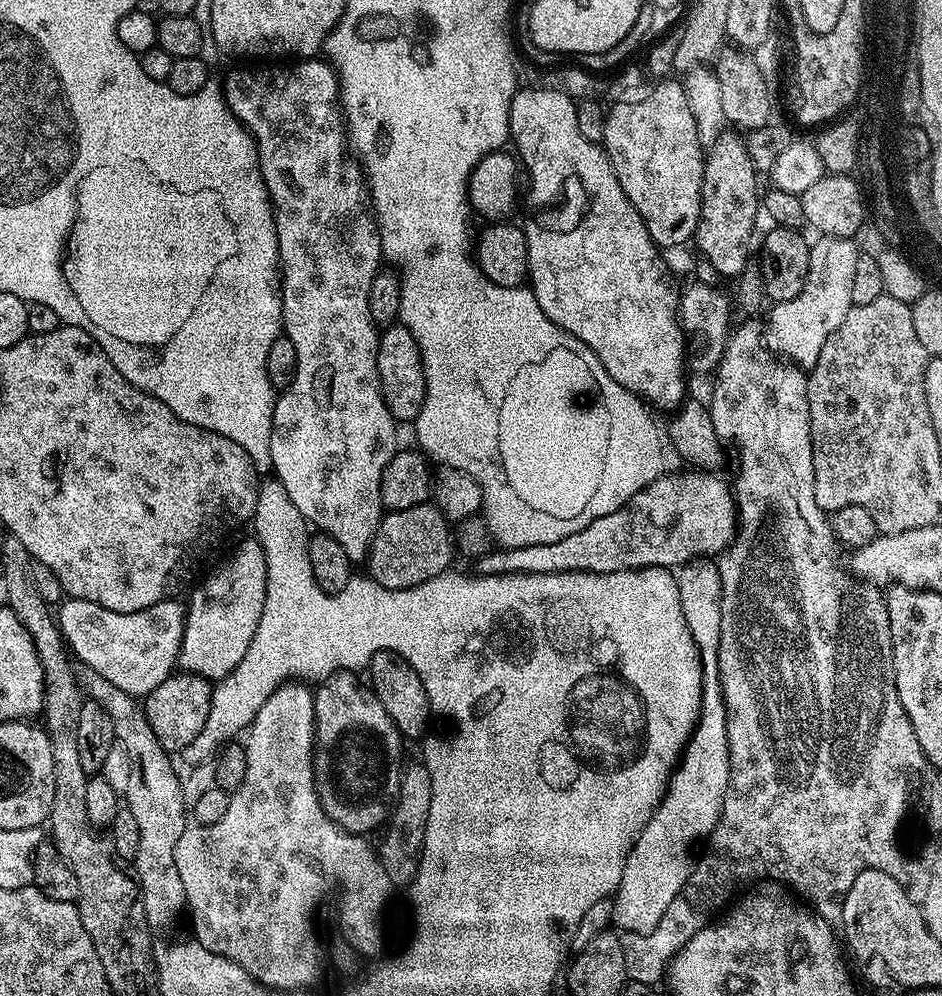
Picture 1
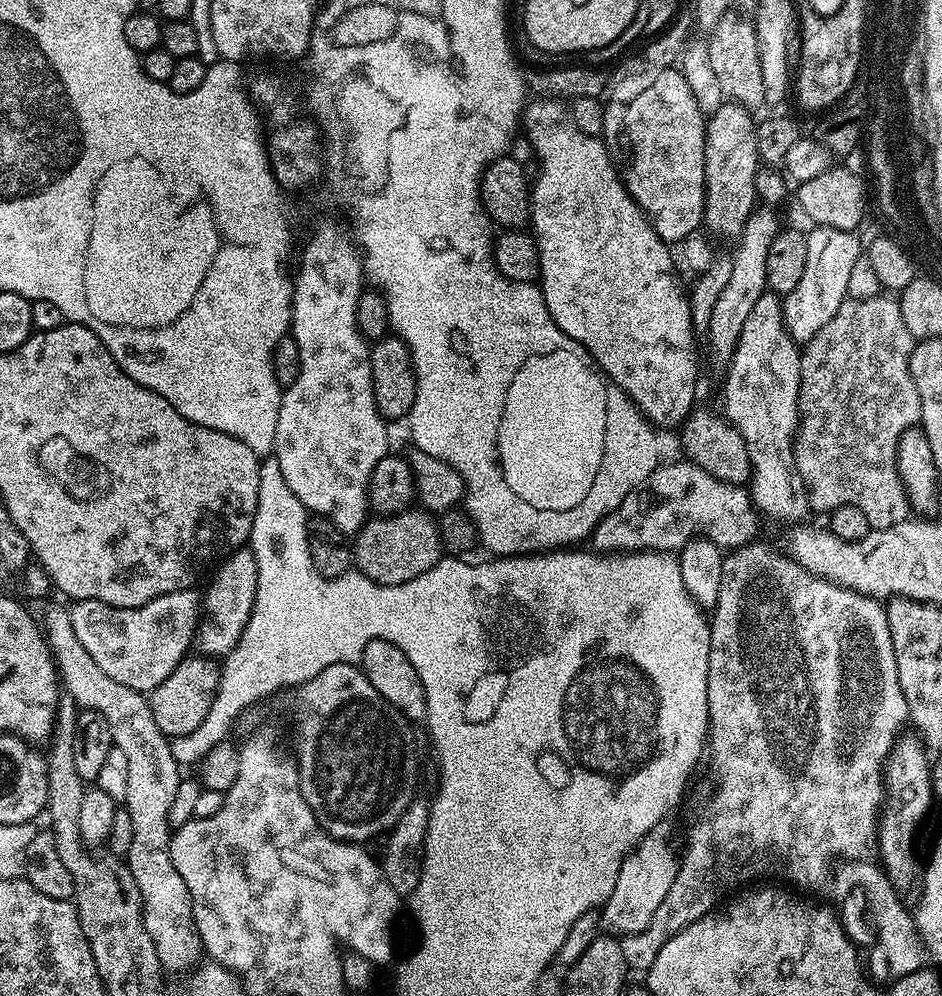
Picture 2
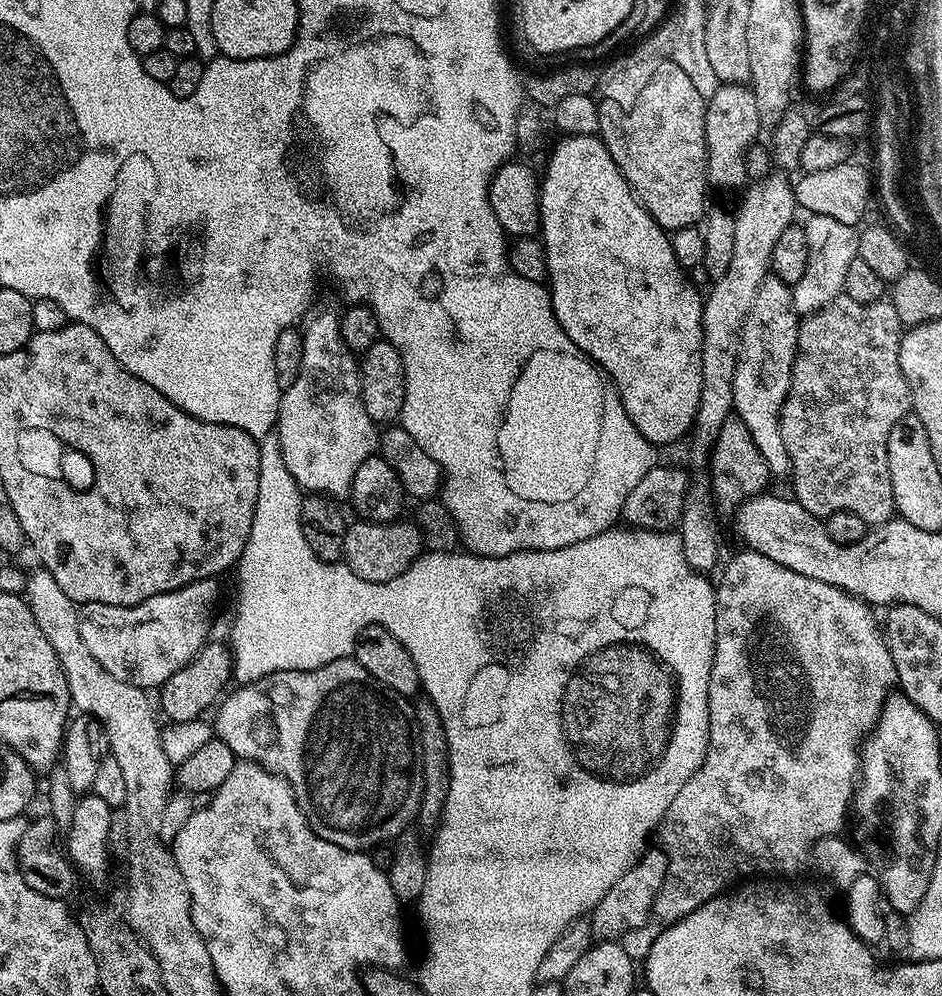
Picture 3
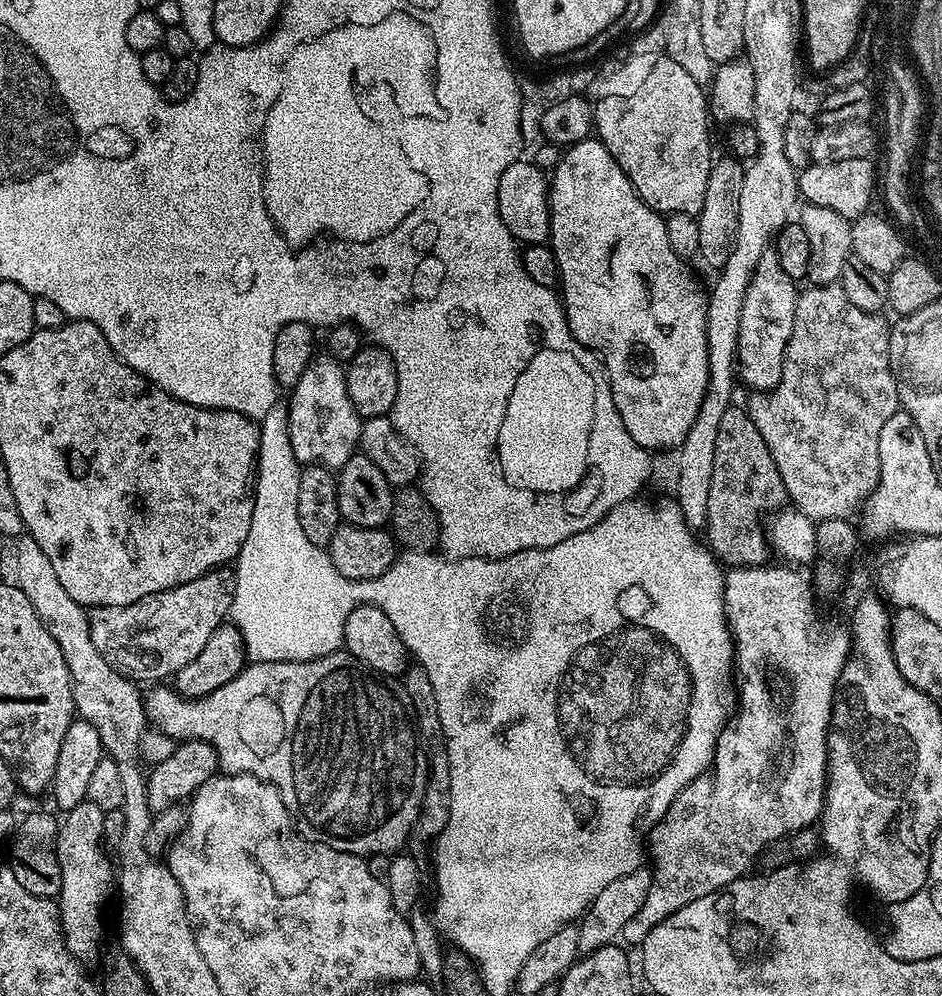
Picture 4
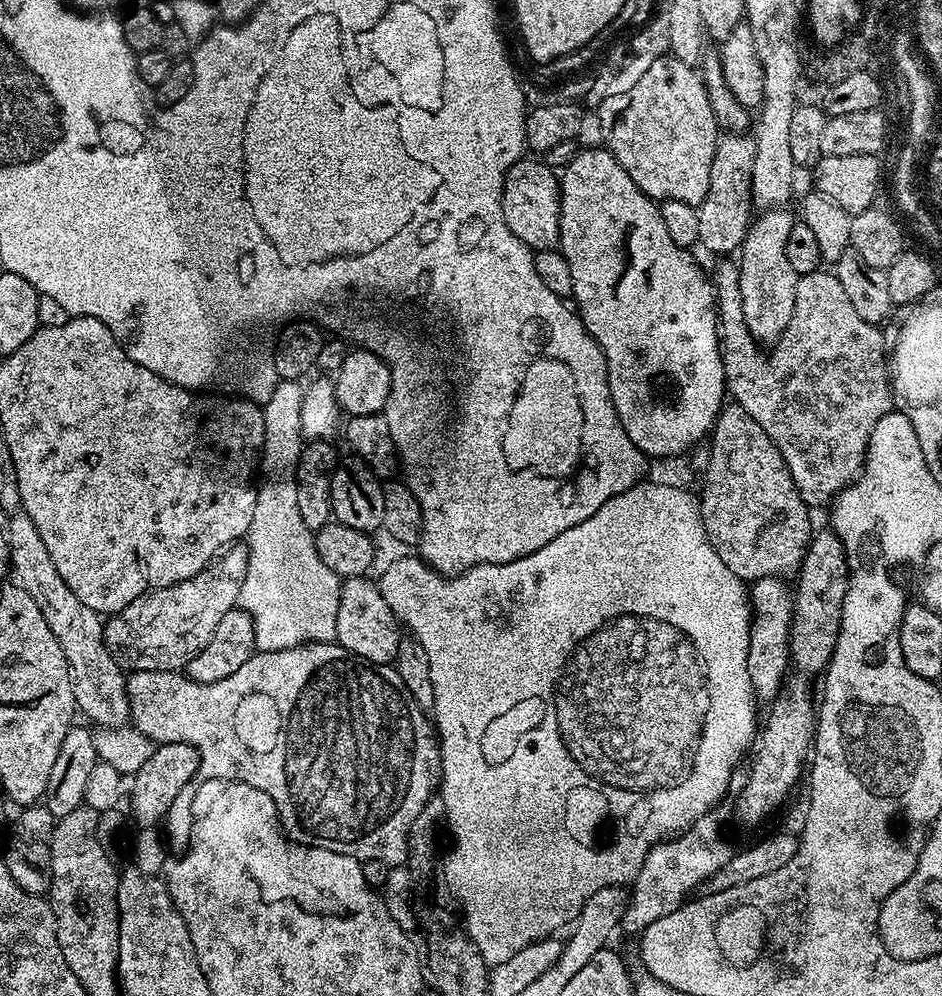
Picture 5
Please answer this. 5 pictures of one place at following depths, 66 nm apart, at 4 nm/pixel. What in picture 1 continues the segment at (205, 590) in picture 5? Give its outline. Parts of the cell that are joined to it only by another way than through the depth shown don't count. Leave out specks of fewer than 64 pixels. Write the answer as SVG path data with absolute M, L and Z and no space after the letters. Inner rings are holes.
M68 598L59 605L58 627L71 655L80 659L84 668L93 668L133 698L143 698L162 686L177 667L186 615L180 602L173 598L134 614L118 614L94 602Z

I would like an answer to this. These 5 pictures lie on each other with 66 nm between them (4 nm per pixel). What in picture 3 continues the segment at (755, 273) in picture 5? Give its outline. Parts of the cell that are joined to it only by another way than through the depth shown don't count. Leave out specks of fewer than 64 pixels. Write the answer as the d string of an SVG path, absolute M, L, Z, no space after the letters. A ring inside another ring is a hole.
M769 274L758 286L750 314L742 330L742 350L738 354L738 370L734 370L734 412L750 430L754 446L768 463L773 477L780 476L792 467L782 442L780 411L792 389L792 367L796 357L796 343L800 325L798 313L792 304L792 289L777 276Z

